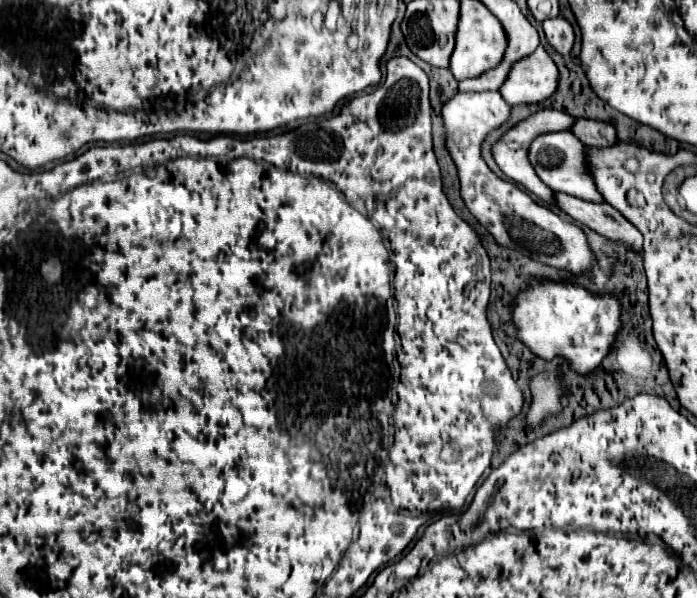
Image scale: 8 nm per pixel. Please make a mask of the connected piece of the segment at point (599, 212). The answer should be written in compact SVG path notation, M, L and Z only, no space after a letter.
M554 193L554 203L578 223L584 223L596 233L614 241L622 241L634 247L636 251L640 251L640 243L642 243L640 231L612 205L584 201L566 193Z

